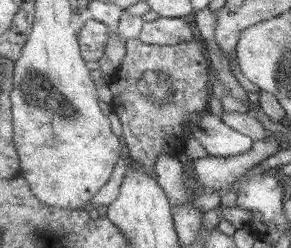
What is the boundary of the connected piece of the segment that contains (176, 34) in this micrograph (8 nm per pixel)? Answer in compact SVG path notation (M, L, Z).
M159 17L145 22L139 37L146 44L172 45L194 40L196 36L191 19Z

